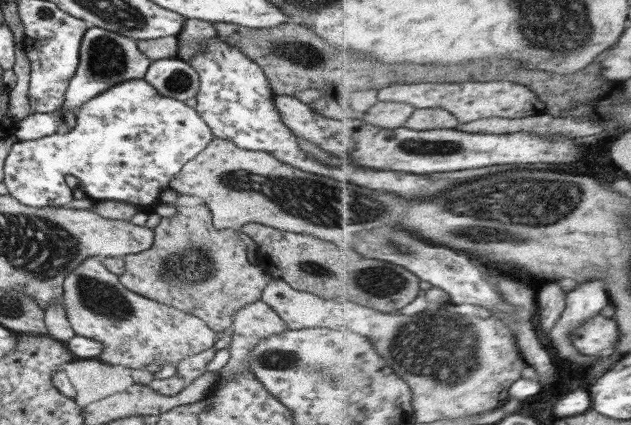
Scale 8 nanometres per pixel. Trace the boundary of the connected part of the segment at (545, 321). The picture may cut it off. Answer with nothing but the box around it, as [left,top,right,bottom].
[538,281,568,336]

